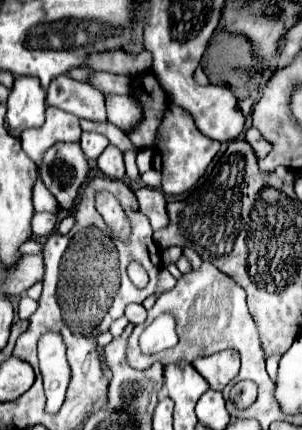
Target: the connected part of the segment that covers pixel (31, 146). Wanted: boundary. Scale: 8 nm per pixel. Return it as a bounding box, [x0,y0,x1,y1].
[21,108,81,166]

